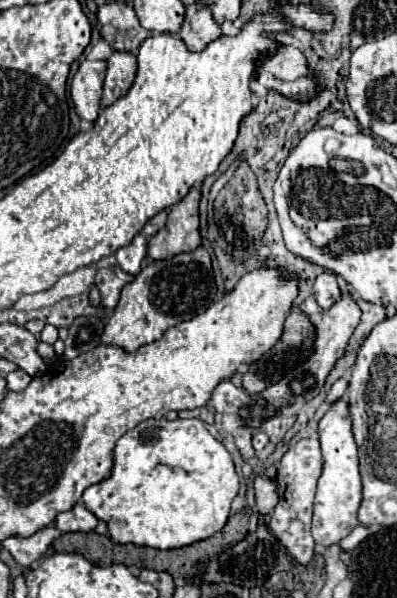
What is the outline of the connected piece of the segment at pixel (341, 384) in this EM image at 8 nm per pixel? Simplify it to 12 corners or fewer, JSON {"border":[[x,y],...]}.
{"border":[[345,378],[333,384],[327,394],[329,402],[335,402],[345,394],[347,380]]}

